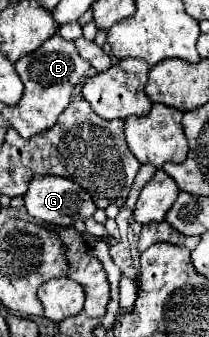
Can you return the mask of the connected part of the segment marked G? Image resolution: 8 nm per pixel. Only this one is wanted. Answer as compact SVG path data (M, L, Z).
M37 176L29 182L29 190L23 196L25 200L25 208L29 212L29 216L33 216L39 222L45 224L55 224L55 226L71 226L75 220L85 220L89 216L93 216L93 212L97 210L93 198L89 192L81 190L81 186L77 186L73 180L69 178L61 178L61 176Z

